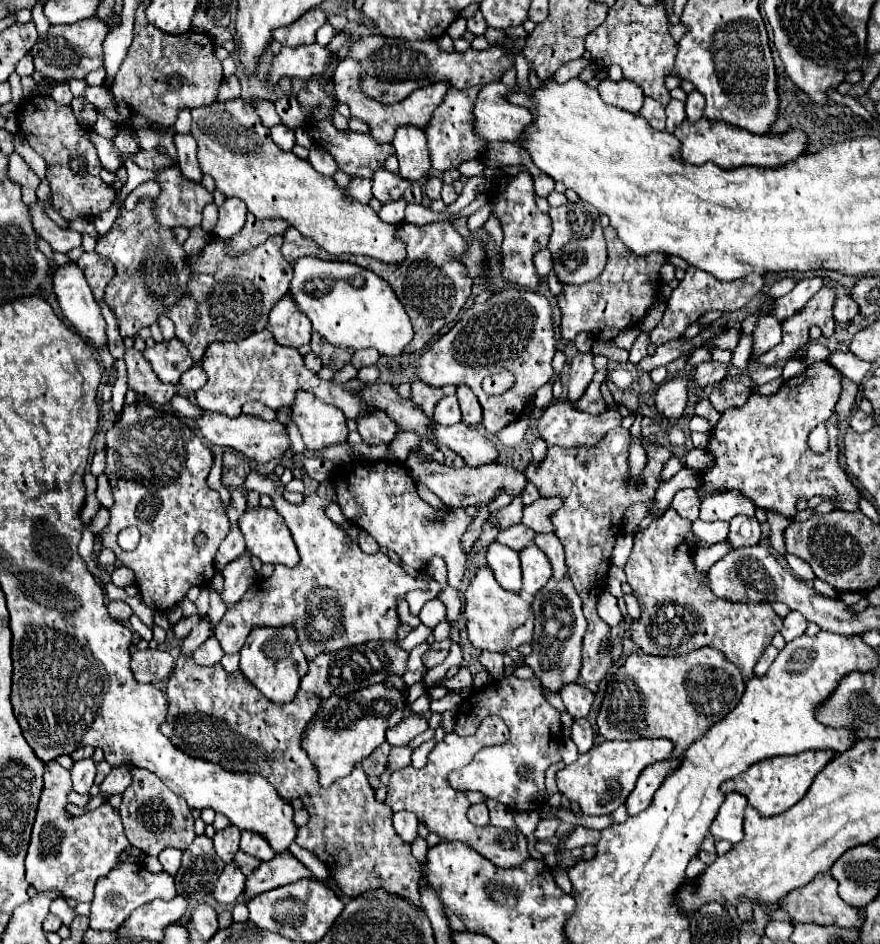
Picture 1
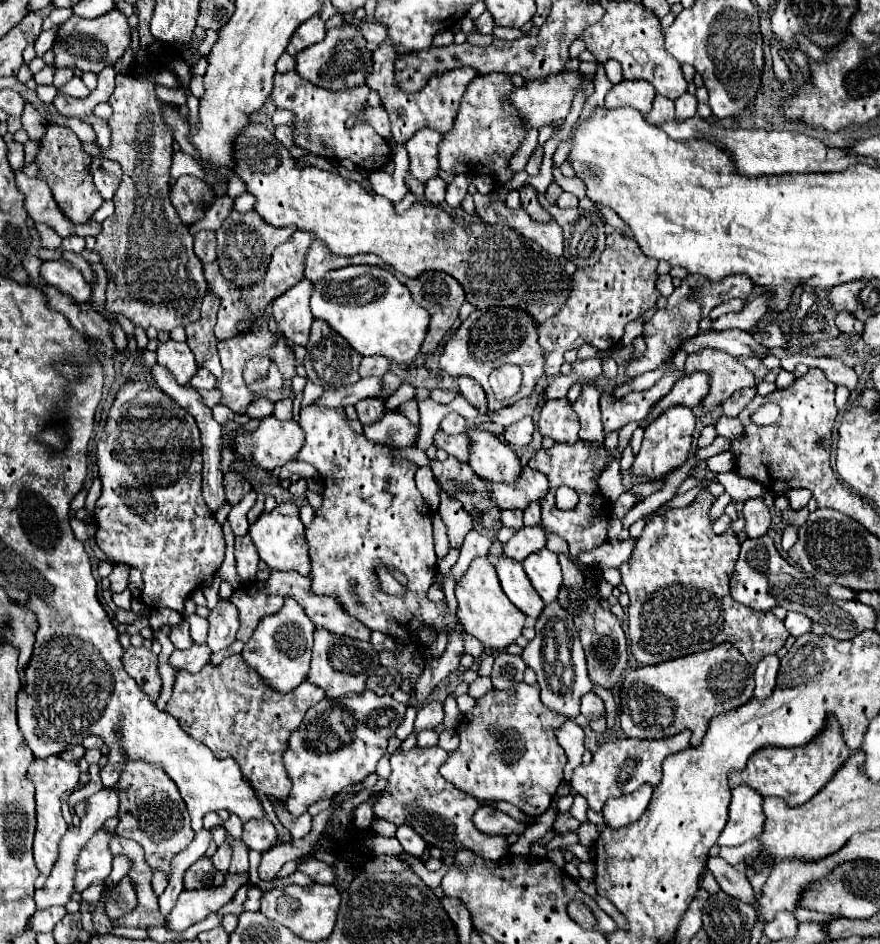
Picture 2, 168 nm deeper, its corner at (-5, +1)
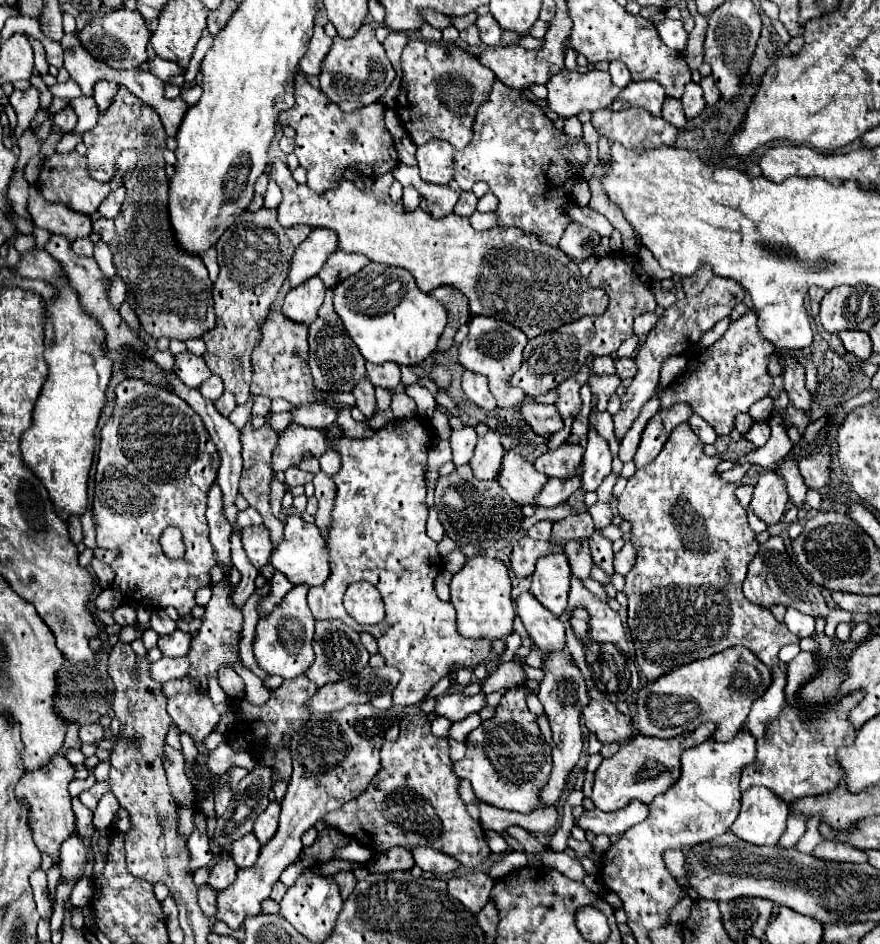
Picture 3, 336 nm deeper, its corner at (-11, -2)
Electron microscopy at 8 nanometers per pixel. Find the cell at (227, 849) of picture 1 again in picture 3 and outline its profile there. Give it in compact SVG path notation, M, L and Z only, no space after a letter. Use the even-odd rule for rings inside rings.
M226 860L226 862L218 862L212 872L210 872L210 878L208 878L208 884L216 890L222 890L226 886L230 886L234 880L236 880L236 864L234 860Z

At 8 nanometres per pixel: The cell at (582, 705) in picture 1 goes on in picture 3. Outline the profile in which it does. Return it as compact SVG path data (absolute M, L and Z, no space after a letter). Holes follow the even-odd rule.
M592 700L584 712L582 712L584 724L590 732L596 732L596 736L602 740L602 744L608 742L628 742L632 734L630 718L620 714L616 706L610 700Z

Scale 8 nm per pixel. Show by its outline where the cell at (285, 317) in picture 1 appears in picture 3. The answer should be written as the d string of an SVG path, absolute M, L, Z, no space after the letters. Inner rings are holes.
M314 276L312 280L306 280L304 284L292 288L286 294L282 312L284 312L284 316L288 316L294 322L310 326L316 320L318 308L324 302L324 294L326 294L324 282L318 276Z

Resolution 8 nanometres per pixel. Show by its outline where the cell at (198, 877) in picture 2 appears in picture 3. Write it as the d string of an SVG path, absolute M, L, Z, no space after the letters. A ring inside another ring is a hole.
M202 884L200 892L198 892L198 904L200 904L202 912L210 918L214 916L214 900L216 900L216 890L208 888L208 884Z

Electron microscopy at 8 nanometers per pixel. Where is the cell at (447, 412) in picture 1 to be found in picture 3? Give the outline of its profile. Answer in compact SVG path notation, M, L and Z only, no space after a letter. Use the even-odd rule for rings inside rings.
M466 424L460 430L452 430L452 434L450 434L450 446L452 446L452 454L454 454L452 462L456 466L462 466L462 464L470 462L474 446L476 446L476 440L478 440L478 434L476 434L474 426Z

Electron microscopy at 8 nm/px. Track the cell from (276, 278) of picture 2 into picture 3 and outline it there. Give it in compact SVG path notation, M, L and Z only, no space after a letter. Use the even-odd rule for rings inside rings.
M330 228L312 230L310 236L292 254L292 264L288 272L290 286L300 286L308 278L316 276L318 270L324 266L328 252L334 252L336 248L336 232L332 232Z

